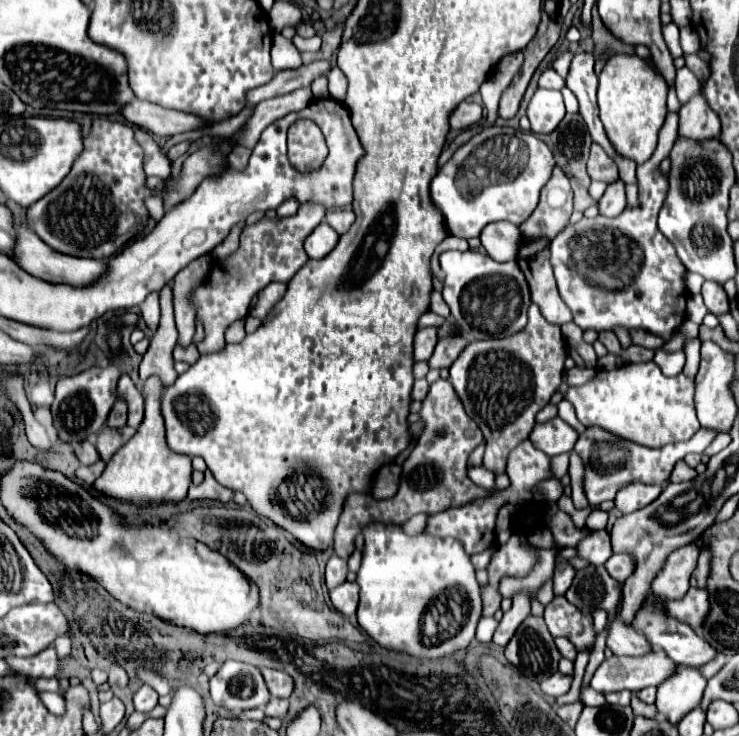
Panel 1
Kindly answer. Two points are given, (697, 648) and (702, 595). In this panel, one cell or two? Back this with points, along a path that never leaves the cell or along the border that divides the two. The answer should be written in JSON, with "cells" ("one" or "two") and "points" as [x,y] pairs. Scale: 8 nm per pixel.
{"cells":"two","points":[[666,600],[665,609],[670,616],[682,622],[687,622],[693,629],[698,630]]}

